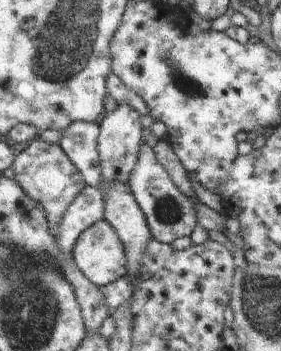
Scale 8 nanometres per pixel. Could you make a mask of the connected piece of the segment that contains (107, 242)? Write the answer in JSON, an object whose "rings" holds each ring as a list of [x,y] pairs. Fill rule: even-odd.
{"rings":[[[106,221],[89,227],[75,243],[73,258],[79,270],[99,288],[127,276],[125,245]]]}

